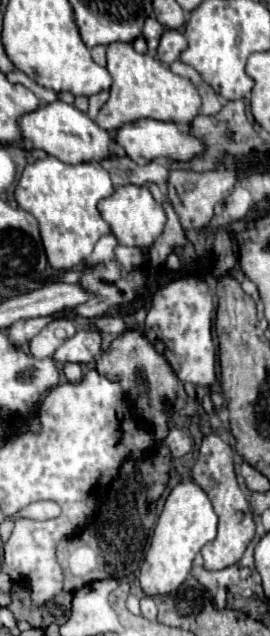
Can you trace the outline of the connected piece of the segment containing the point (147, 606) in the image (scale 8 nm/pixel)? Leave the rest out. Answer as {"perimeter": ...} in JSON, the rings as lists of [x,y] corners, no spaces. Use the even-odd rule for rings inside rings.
{"perimeter":[[[144,596],[140,600],[140,606],[142,606],[142,616],[148,618],[148,620],[156,620],[156,604],[150,596]]]}

